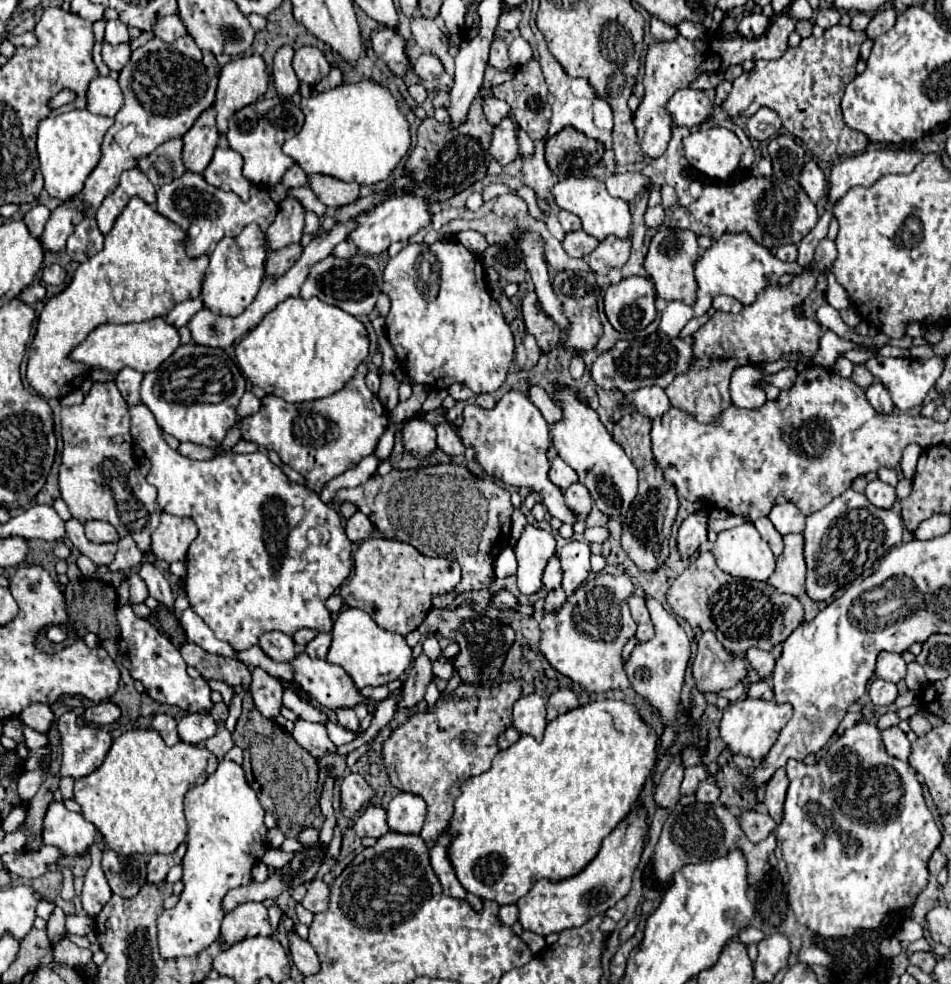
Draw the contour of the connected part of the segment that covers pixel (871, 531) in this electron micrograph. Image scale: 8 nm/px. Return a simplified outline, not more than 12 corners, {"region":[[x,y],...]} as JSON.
{"region":[[847,489],[807,517],[805,589],[829,601],[901,543],[903,521]]}

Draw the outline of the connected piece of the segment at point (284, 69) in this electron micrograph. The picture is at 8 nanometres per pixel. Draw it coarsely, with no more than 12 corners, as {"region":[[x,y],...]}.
{"region":[[277,49],[273,59],[273,81],[281,97],[299,89],[291,67],[295,49]]}

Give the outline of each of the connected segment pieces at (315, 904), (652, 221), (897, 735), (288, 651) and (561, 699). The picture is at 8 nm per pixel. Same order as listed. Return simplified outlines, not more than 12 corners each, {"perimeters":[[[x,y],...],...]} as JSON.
{"perimeters":[[[313,879],[301,905],[311,913],[327,911],[329,887]],[[661,205],[647,207],[645,225],[657,229],[665,219]],[[899,727],[881,729],[885,751],[909,761],[911,743]],[[279,631],[259,637],[259,647],[273,661],[291,661],[295,641]],[[557,689],[547,701],[547,721],[575,709],[577,695]]]}

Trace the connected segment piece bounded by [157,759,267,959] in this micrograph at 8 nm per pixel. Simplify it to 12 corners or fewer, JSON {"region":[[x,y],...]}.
{"region":[[219,761],[185,797],[183,893],[165,959],[219,939],[221,901],[265,853],[265,809]]}

